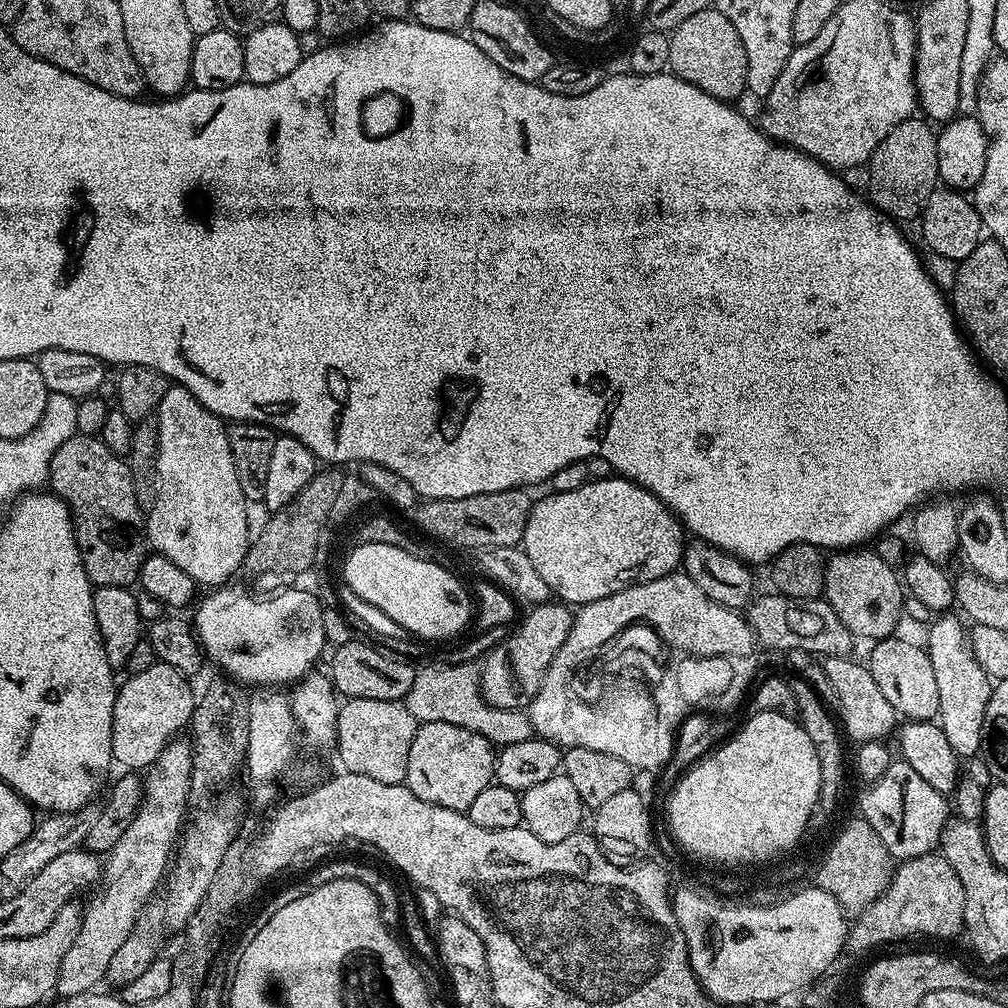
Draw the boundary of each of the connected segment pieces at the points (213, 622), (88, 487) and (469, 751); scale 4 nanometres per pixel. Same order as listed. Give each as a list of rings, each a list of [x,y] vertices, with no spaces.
[[[226,586],[217,587],[209,592],[212,593],[204,601],[201,599],[195,605],[197,608],[194,631],[205,657],[209,661],[213,660],[224,671],[221,673],[227,674],[233,681],[243,686],[251,686],[250,684],[256,684],[252,686],[284,686],[280,684],[292,686],[317,667],[316,659],[319,658],[320,651],[326,648],[322,626],[325,606],[313,593],[303,593],[302,590],[290,587],[280,592],[278,598],[272,598],[270,605],[255,605],[245,599],[241,591],[230,590]]]
[[[77,434],[62,442],[54,458],[50,458],[46,484],[72,513],[72,528],[76,531],[76,545],[80,551],[82,566],[93,585],[102,588],[106,586],[126,588],[135,585],[139,581],[140,567],[146,555],[146,540],[142,535],[146,528],[146,516],[138,506],[138,498],[134,498],[134,482],[127,459],[110,450],[100,436]]]
[[[450,722],[420,724],[410,743],[405,781],[408,789],[418,794],[422,802],[434,802],[434,806],[467,813],[470,802],[474,802],[474,798],[493,783],[496,754],[494,745],[482,738],[482,734],[474,734],[474,730],[450,726]]]

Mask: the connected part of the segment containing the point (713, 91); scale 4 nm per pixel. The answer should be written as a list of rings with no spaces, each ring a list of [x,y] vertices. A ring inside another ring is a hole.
[[[715,6],[698,10],[698,14],[686,18],[682,26],[670,33],[668,41],[668,68],[672,75],[698,86],[698,90],[706,90],[706,94],[725,102],[736,102],[740,95],[745,95],[748,86],[746,46],[742,46],[742,38],[738,38],[734,22],[730,22],[730,18],[726,18],[726,14],[722,14]]]

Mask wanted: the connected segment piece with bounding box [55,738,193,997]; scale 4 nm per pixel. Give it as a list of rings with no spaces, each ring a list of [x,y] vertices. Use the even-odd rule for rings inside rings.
[[[173,738],[168,741],[168,745],[162,750],[162,754],[158,754],[158,758],[154,758],[154,762],[147,770],[143,773],[142,783],[144,786],[144,801],[140,803],[140,808],[134,814],[134,818],[130,822],[130,826],[126,828],[126,834],[122,834],[122,838],[118,838],[118,842],[112,848],[111,852],[107,853],[106,863],[102,868],[102,885],[104,884],[104,889],[101,890],[100,896],[96,896],[92,901],[89,902],[88,908],[83,909],[82,912],[82,926],[78,930],[78,938],[74,938],[74,943],[70,945],[70,950],[66,950],[66,954],[62,957],[62,966],[58,966],[58,978],[56,979],[55,991],[59,993],[61,997],[66,996],[77,996],[83,992],[91,992],[97,987],[96,984],[99,980],[103,981],[108,975],[110,970],[110,962],[114,959],[114,954],[122,946],[122,942],[126,942],[126,938],[130,938],[133,932],[137,931],[138,924],[136,924],[136,919],[140,916],[140,911],[144,908],[144,903],[151,898],[156,892],[156,887],[161,887],[162,881],[165,879],[166,873],[170,868],[170,861],[174,856],[174,849],[177,847],[178,841],[182,836],[182,829],[186,824],[186,816],[184,820],[184,810],[188,806],[188,796],[193,795],[192,784],[191,784],[191,772],[192,772],[192,745],[187,739],[180,740],[184,738]]]

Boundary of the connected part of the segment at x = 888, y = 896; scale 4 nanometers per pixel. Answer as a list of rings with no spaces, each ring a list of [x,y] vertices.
[[[944,856],[910,858],[893,871],[887,890],[851,921],[846,944],[849,949],[864,952],[875,944],[888,944],[903,936],[941,936],[948,940],[964,932],[965,906],[962,882],[958,882],[958,874],[954,874]]]

